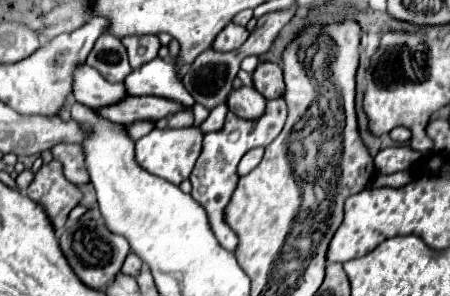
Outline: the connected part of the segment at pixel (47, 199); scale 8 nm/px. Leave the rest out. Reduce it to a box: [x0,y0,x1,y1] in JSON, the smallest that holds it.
[26,160,82,234]

